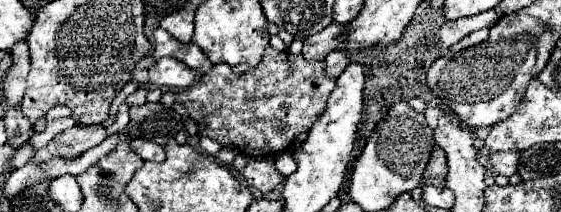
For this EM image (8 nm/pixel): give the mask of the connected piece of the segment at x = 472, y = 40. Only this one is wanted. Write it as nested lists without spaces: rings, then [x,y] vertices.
[[[477,29],[477,31],[469,33],[467,37],[463,37],[461,41],[457,41],[457,43],[451,47],[451,51],[461,51],[461,49],[467,49],[467,47],[479,45],[479,43],[483,43],[487,37],[489,37],[489,29]]]

